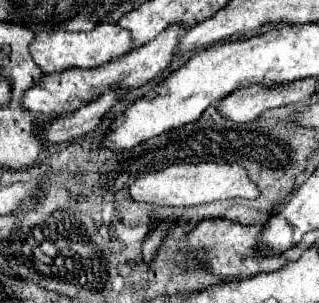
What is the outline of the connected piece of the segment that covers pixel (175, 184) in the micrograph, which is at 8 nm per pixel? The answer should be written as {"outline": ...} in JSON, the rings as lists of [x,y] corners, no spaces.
{"outline":[[[200,162],[200,164],[172,164],[164,170],[140,176],[134,184],[128,186],[132,200],[156,204],[156,206],[196,206],[228,198],[258,198],[258,186],[250,180],[246,168],[240,164],[218,164],[218,162]]]}

